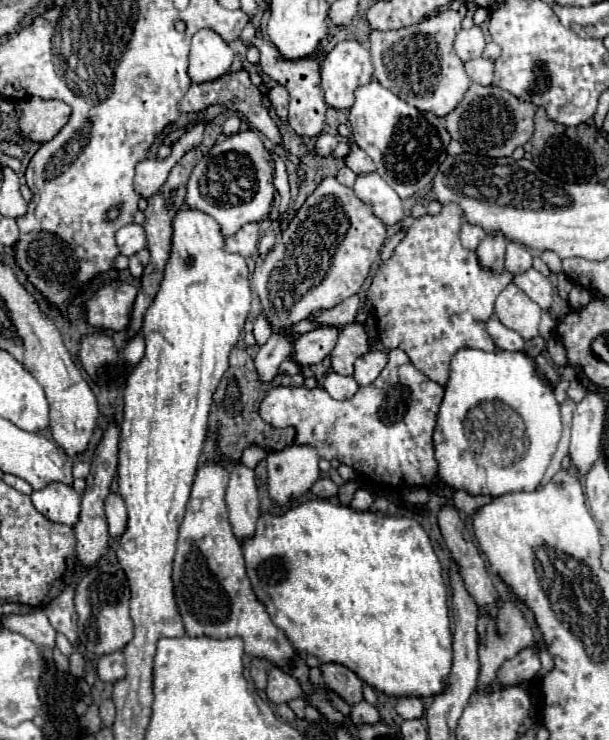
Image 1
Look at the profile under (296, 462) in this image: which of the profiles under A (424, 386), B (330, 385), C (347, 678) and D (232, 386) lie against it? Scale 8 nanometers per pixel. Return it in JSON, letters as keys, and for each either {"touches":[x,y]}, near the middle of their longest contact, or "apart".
{"A":{"touches":[310,445]},"B":"apart","C":"apart","D":{"touches":[282,449]}}

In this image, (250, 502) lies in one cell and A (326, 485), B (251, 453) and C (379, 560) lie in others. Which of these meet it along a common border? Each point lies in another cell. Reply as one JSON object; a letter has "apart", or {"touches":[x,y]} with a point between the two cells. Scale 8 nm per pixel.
{"A":"apart","B":{"touches":[245,465]},"C":{"touches":[254,531]}}

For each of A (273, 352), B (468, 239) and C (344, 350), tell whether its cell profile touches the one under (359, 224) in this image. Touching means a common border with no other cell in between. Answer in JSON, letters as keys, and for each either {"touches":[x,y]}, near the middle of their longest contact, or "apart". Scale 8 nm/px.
{"A":{"touches":[284,336]},"B":"apart","C":"apart"}

